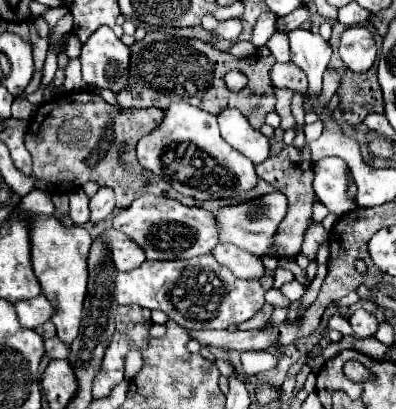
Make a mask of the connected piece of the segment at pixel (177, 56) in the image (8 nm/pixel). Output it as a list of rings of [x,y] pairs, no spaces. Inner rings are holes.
[[[148,32],[144,40],[132,44],[130,58],[130,90],[118,94],[118,104],[126,108],[162,108],[166,110],[170,102],[188,102],[200,110],[210,114],[220,114],[224,108],[240,110],[248,122],[260,130],[264,124],[266,112],[274,110],[276,98],[270,84],[270,68],[274,64],[274,56],[250,56],[244,60],[234,60],[232,54],[220,52],[214,46],[202,40],[190,38],[174,38],[164,32]],[[236,68],[248,76],[248,86],[240,92],[230,92],[224,86],[224,72]]]

